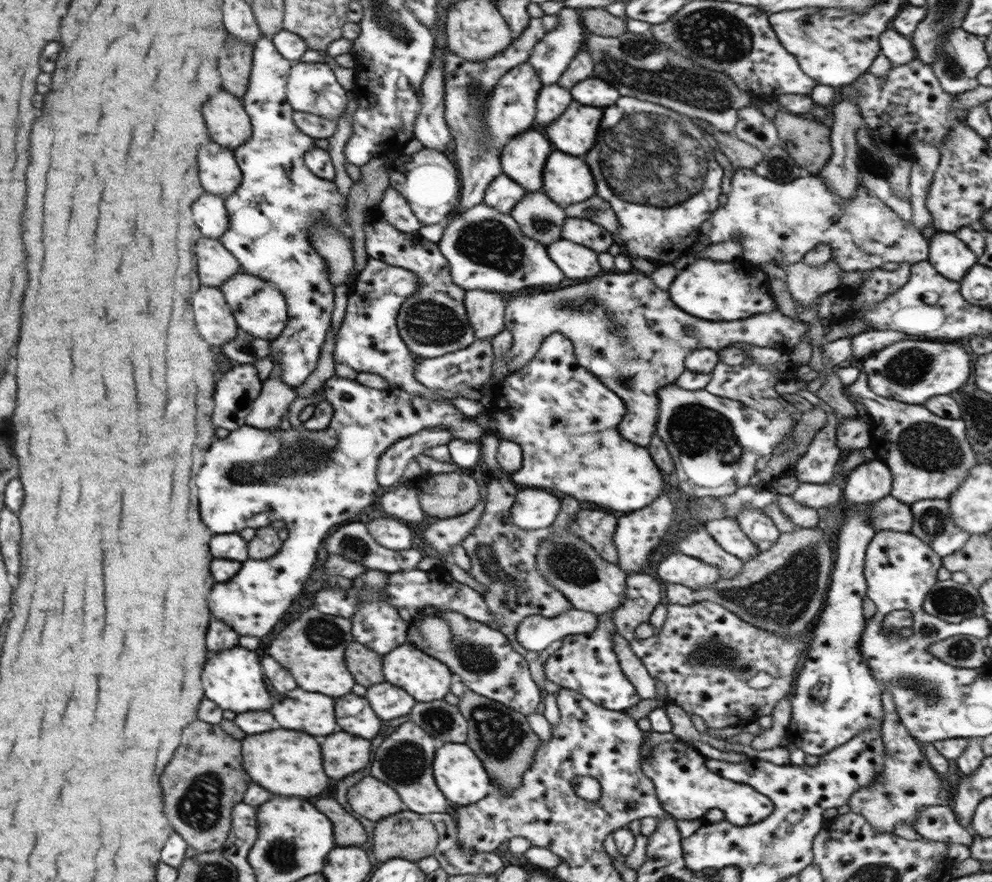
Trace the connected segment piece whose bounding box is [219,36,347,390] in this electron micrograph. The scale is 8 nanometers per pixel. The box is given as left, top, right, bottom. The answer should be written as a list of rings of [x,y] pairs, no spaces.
[[[262,36],[253,48],[252,74],[249,76],[249,88],[243,98],[244,107],[248,110],[253,125],[253,136],[242,145],[234,149],[237,164],[243,172],[241,186],[225,199],[228,211],[228,230],[219,238],[230,252],[241,263],[241,270],[267,280],[280,292],[283,292],[288,322],[284,330],[270,343],[272,354],[270,360],[278,363],[282,369],[282,381],[296,389],[306,382],[311,372],[316,370],[321,356],[327,331],[331,328],[331,316],[335,309],[335,286],[330,282],[329,268],[326,261],[320,256],[309,241],[310,229],[319,222],[327,220],[336,230],[346,234],[345,216],[347,216],[347,198],[340,194],[334,181],[317,177],[306,165],[304,153],[313,147],[328,151],[328,139],[315,139],[304,134],[295,125],[293,108],[287,99],[287,78],[292,62],[286,60],[274,46],[271,38]]]

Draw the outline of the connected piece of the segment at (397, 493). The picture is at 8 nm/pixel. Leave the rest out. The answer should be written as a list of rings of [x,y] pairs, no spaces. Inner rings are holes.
[[[411,486],[398,487],[394,492],[383,494],[376,501],[376,508],[381,508],[387,516],[414,524],[427,524],[428,516],[421,509],[418,492]]]

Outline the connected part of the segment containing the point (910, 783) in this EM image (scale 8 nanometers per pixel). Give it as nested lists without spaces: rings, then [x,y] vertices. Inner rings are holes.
[[[884,692],[881,698],[885,723],[881,735],[885,746],[885,765],[875,781],[864,791],[848,799],[850,811],[861,814],[880,833],[892,833],[901,822],[912,825],[919,812],[927,806],[950,804],[952,795],[942,786],[942,775],[931,767],[920,742],[901,723],[892,695]]]

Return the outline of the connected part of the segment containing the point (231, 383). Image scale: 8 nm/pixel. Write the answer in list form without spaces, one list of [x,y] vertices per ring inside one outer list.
[[[246,363],[228,370],[216,382],[214,426],[229,431],[245,426],[246,416],[252,411],[253,402],[262,388],[263,382],[253,365]]]

